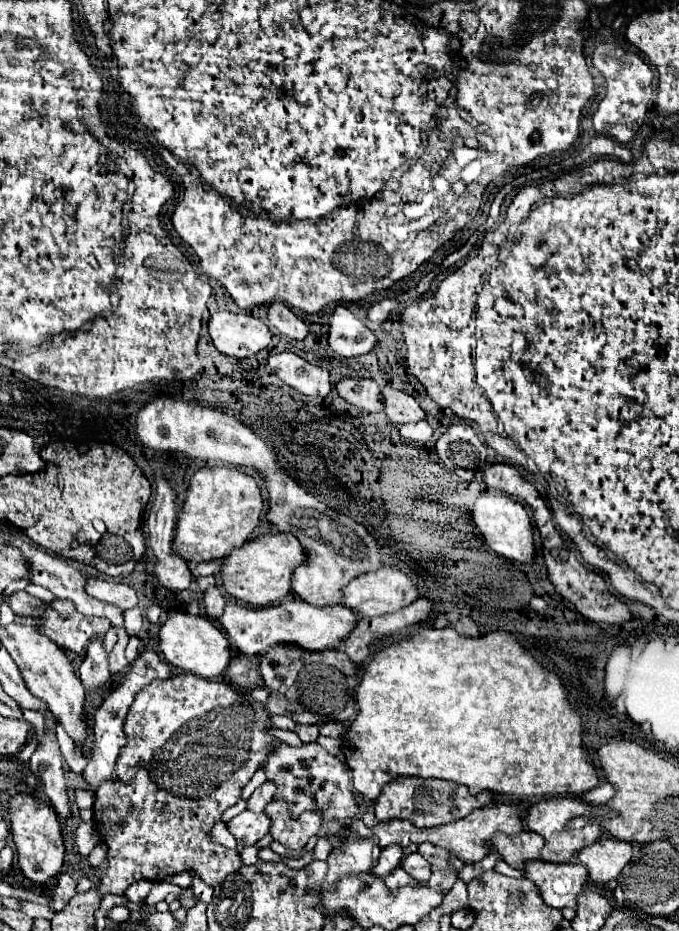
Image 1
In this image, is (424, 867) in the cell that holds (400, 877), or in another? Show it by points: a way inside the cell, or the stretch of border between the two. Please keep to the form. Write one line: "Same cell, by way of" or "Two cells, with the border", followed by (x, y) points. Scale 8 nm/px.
Two cells, with the border (400, 867), (403, 868), (403, 870), (405, 870), (407, 874), (410, 874), (412, 877), (415, 877), (421, 884)

